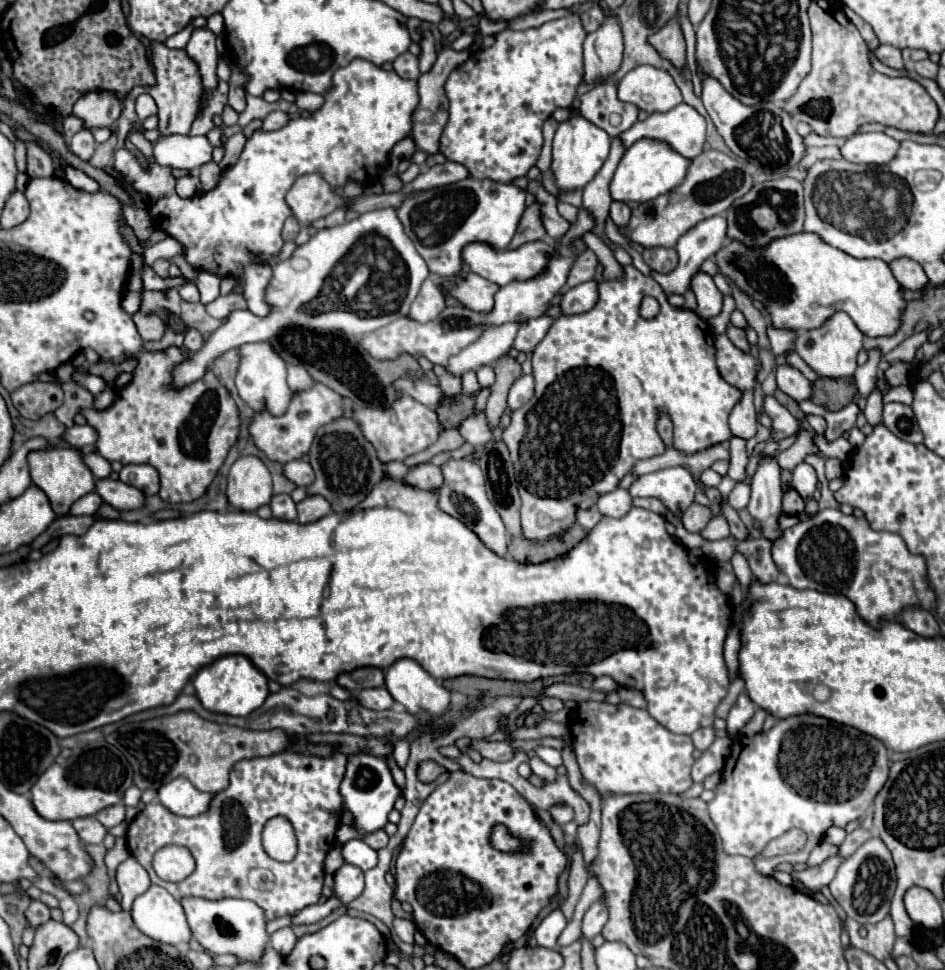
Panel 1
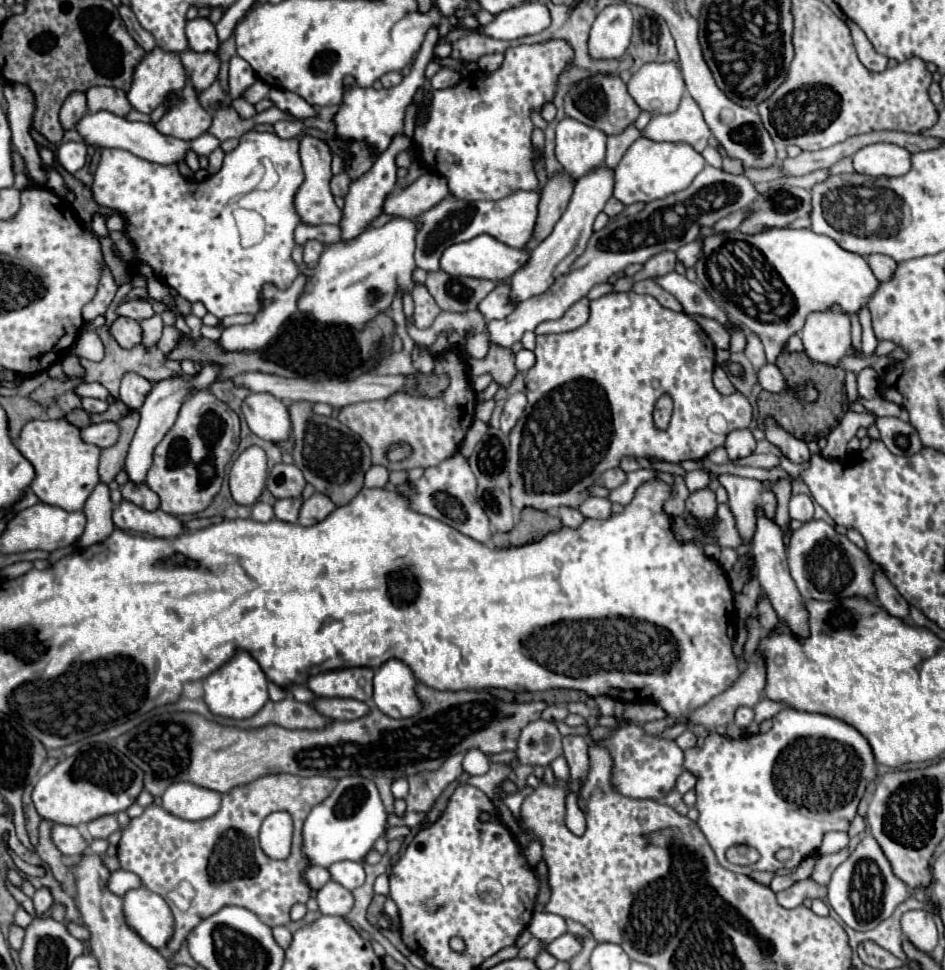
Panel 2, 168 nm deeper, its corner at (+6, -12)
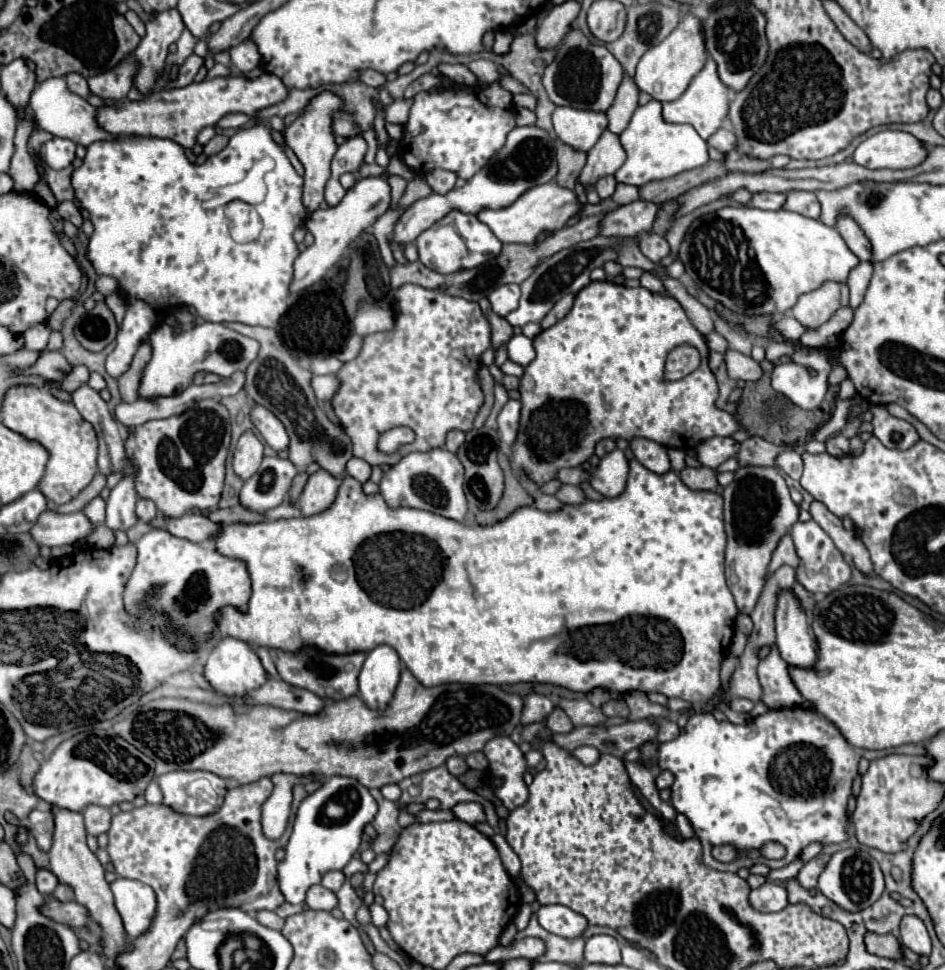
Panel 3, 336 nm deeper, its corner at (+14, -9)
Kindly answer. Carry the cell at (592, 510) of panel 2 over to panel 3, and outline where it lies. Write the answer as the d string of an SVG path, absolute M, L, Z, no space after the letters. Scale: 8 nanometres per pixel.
M562 484L560 490L556 492L556 498L562 502L562 504L580 504L584 502L584 492L578 488L578 486L566 486Z

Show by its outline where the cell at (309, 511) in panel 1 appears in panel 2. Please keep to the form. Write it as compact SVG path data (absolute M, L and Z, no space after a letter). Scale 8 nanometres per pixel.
M314 493L310 499L306 499L302 503L302 509L300 509L300 517L298 517L298 523L308 527L308 525L314 525L322 519L326 519L332 511L334 511L334 503L326 497L326 495L320 495L320 493Z

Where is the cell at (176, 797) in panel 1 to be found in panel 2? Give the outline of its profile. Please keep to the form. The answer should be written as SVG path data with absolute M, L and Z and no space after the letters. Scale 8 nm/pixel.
M172 783L162 795L162 809L186 821L200 821L220 809L220 793L192 783Z

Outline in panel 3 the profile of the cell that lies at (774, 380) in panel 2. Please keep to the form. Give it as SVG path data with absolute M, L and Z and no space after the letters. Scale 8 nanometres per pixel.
M728 350L724 354L724 362L726 362L726 370L728 376L732 380L760 380L762 378L762 368L756 360L752 360L750 356L744 356L736 350Z

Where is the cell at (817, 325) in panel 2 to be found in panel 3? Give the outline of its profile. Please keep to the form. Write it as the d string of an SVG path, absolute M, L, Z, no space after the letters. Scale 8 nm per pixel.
M824 282L818 290L802 294L792 308L792 314L798 322L810 330L824 324L840 308L840 284Z

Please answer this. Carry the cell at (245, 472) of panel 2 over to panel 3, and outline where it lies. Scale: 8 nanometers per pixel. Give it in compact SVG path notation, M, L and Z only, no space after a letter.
M246 430L240 436L234 452L234 470L242 480L250 478L258 470L262 462L262 452L264 452L264 446L260 446L260 440L256 438L256 434L252 430Z

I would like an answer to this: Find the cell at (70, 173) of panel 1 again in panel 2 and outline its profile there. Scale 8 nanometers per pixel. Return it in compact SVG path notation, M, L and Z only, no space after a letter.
M94 213L94 215L92 215L92 231L94 231L98 237L108 237L106 219L104 219L100 213Z

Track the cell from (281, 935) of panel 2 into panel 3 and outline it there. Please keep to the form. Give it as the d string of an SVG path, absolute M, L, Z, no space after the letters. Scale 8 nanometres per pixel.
M260 910L260 912L256 912L256 920L260 924L268 926L268 928L274 928L274 930L282 930L282 926L284 926L284 920L276 912L272 912L272 910Z

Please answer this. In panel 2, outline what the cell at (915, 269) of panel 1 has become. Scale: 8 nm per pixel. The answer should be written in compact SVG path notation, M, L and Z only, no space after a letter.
M870 255L868 265L878 281L890 281L890 277L894 277L894 269L898 267L898 263L886 255Z

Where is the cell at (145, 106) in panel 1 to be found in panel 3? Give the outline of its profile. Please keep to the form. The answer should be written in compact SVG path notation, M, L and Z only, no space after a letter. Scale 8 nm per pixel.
M176 8L164 10L154 20L146 22L146 36L134 50L134 58L140 62L134 84L142 94L148 94L154 88L156 78L164 72L168 46L180 38L182 30L184 22Z

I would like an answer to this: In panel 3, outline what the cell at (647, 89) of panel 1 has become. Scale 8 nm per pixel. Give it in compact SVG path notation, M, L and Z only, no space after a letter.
M694 12L686 14L684 20L678 22L678 26L670 32L668 38L664 38L658 46L650 48L638 62L634 82L642 92L648 92L654 100L670 102L684 94L686 86L702 70L706 62L706 42L702 38L702 18L698 18Z

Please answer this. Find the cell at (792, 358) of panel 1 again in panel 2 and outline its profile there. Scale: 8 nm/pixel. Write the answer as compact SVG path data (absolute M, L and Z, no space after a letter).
M768 229L768 231L762 231L758 235L744 235L740 231L732 231L732 233L714 233L714 235L708 235L704 237L704 257L696 263L696 275L698 275L698 281L702 283L702 287L710 293L710 297L740 325L744 325L748 331L756 333L758 339L762 341L764 349L766 349L766 359L768 363L776 363L778 355L782 353L786 341L798 333L806 321L806 317L810 313L816 313L816 311L826 311L826 309L838 309L838 313L846 313L846 315L858 315L860 309L864 305L868 305L870 297L876 293L878 289L878 279L874 277L874 273L870 273L870 265L866 265L866 259L862 259L860 255L854 255L850 251L844 251L836 245L836 241L832 241L830 237L826 235L818 235L810 229Z

